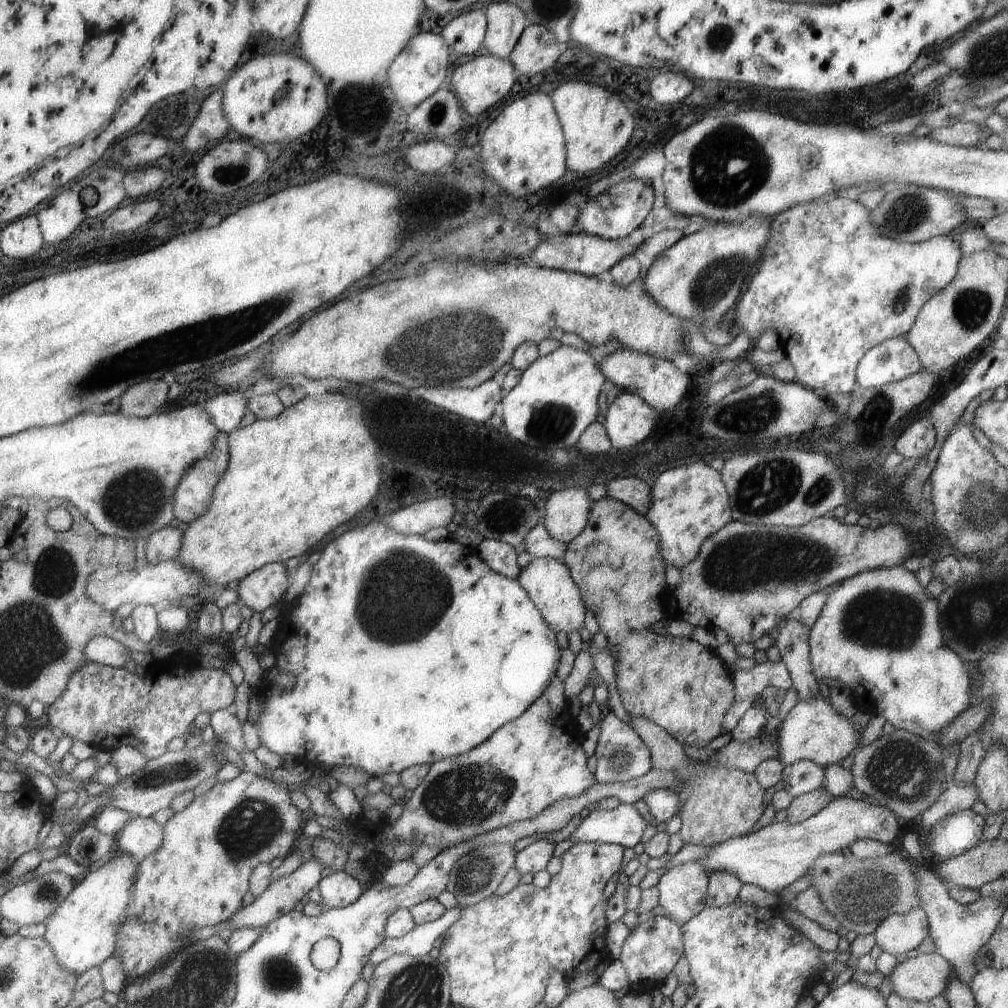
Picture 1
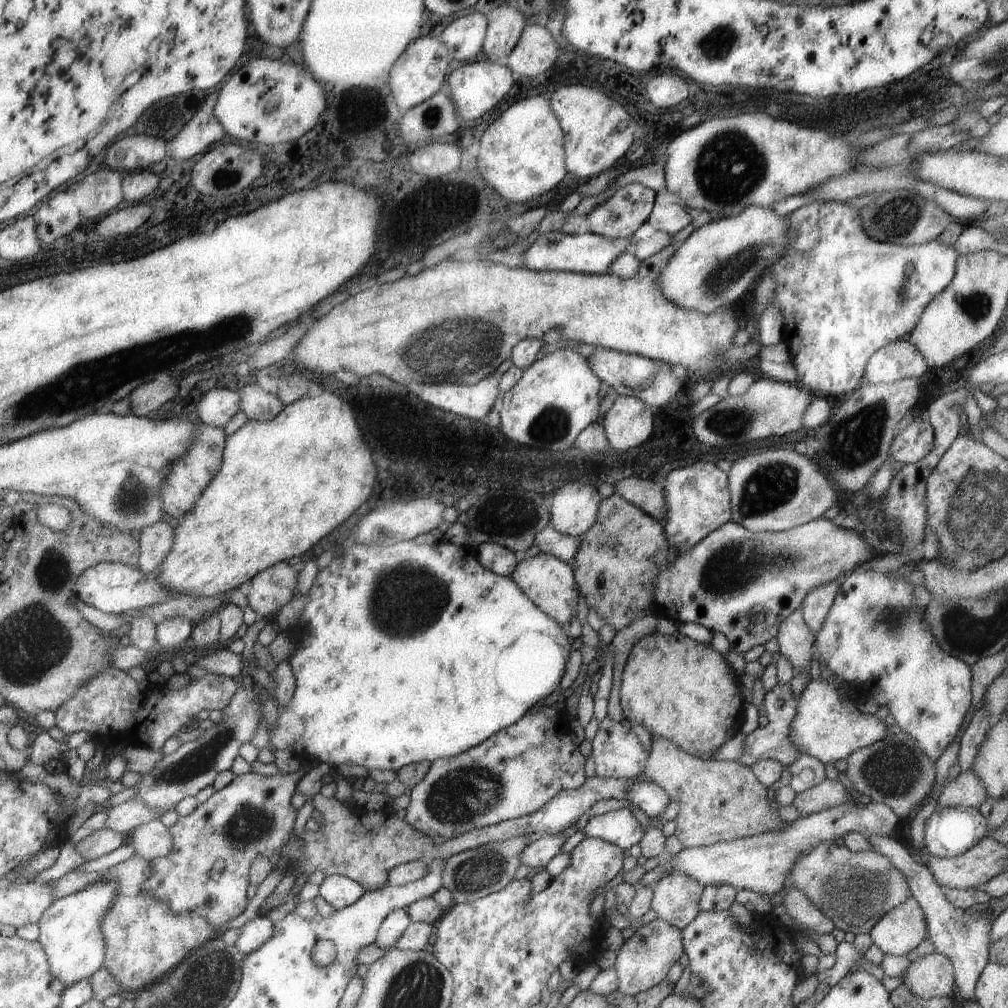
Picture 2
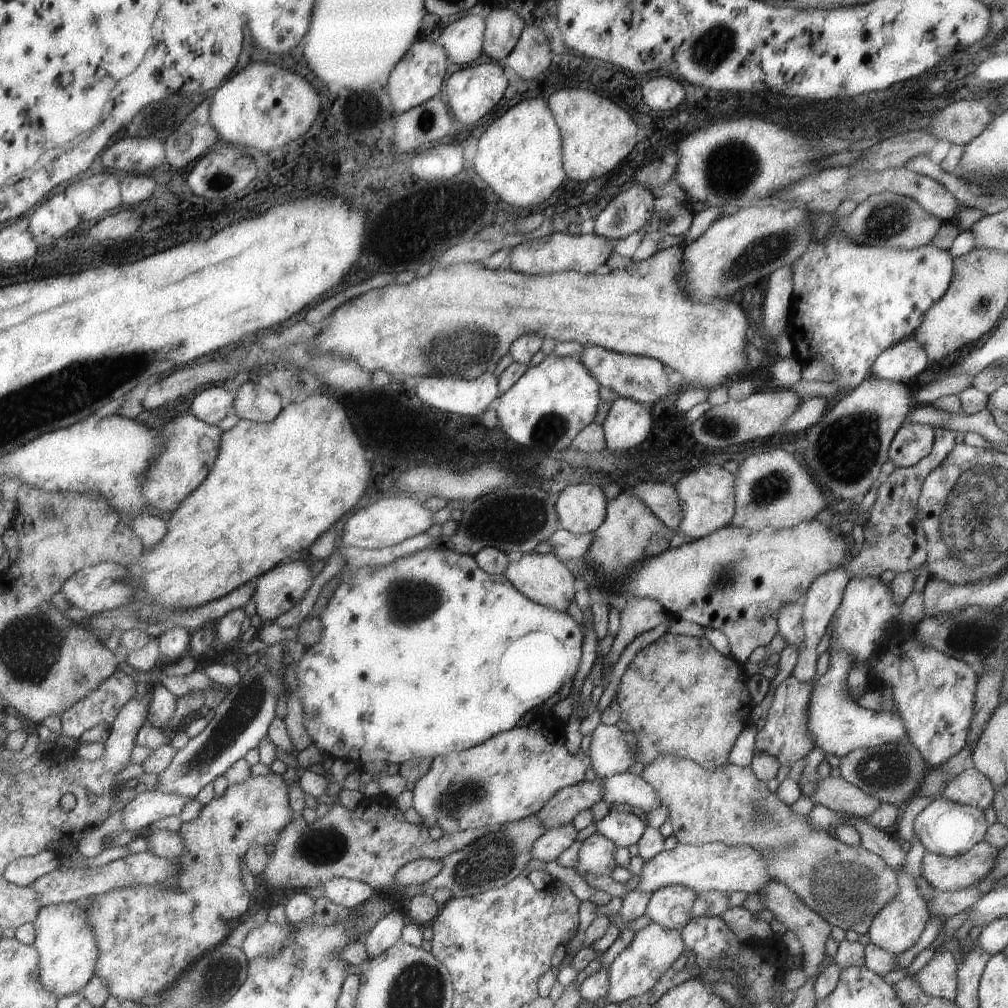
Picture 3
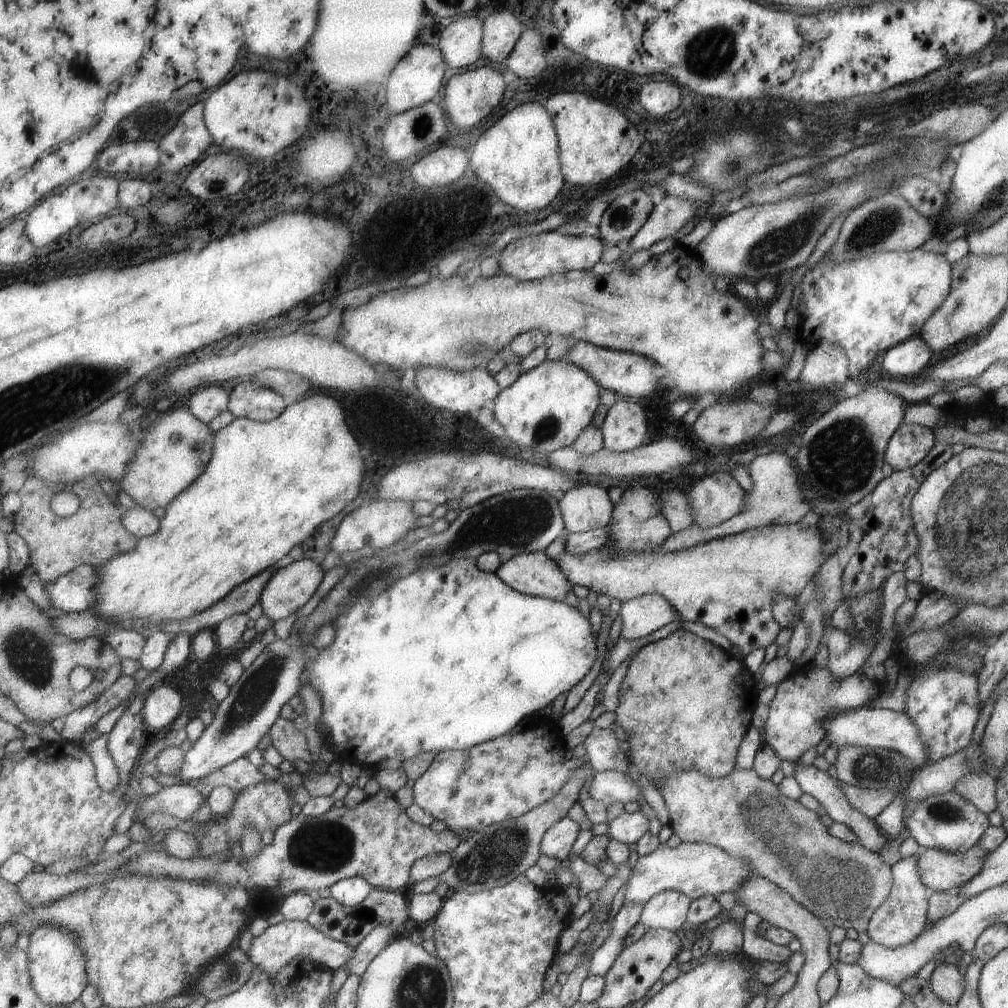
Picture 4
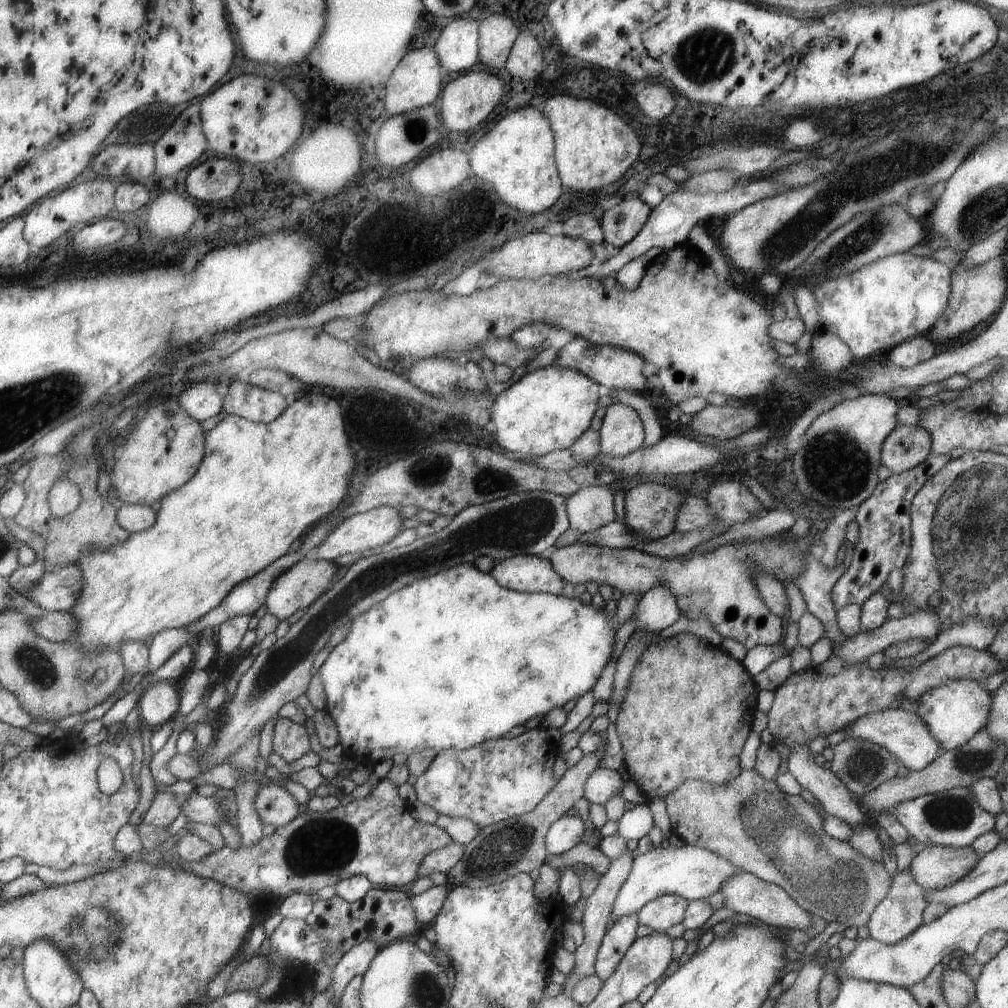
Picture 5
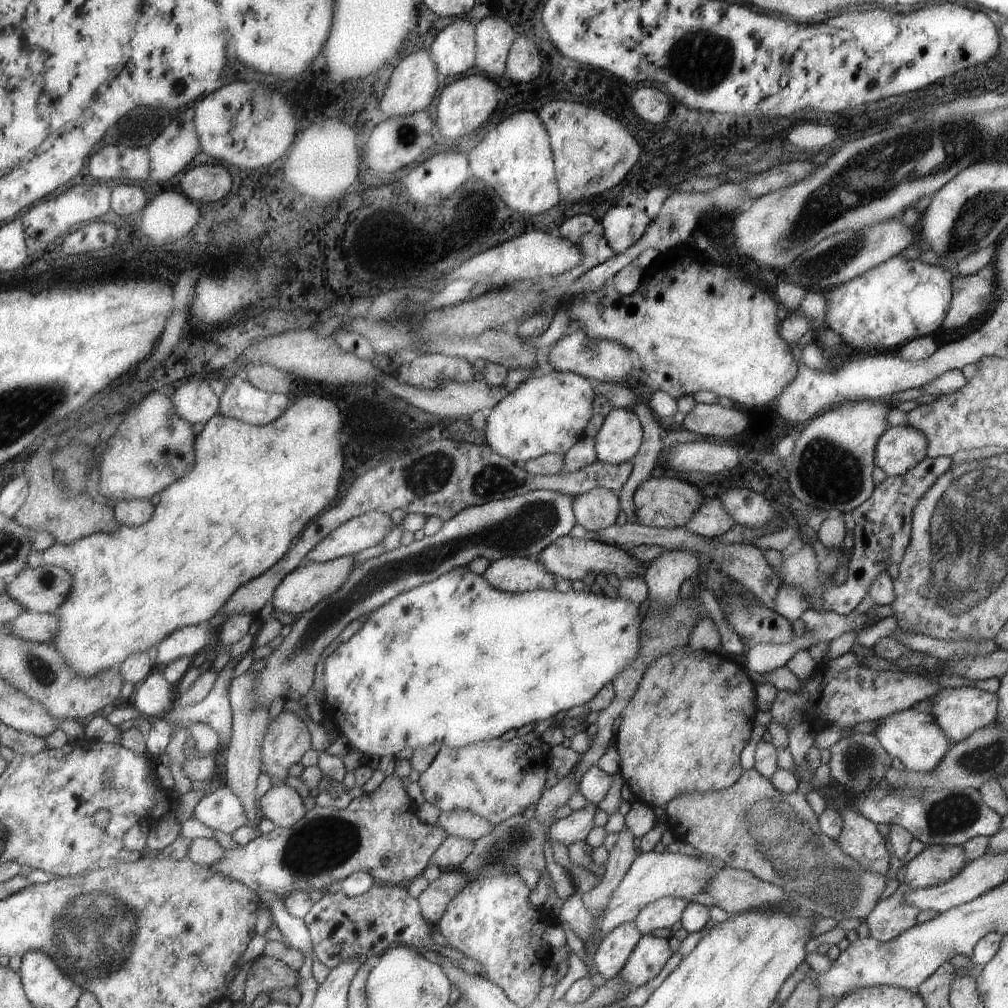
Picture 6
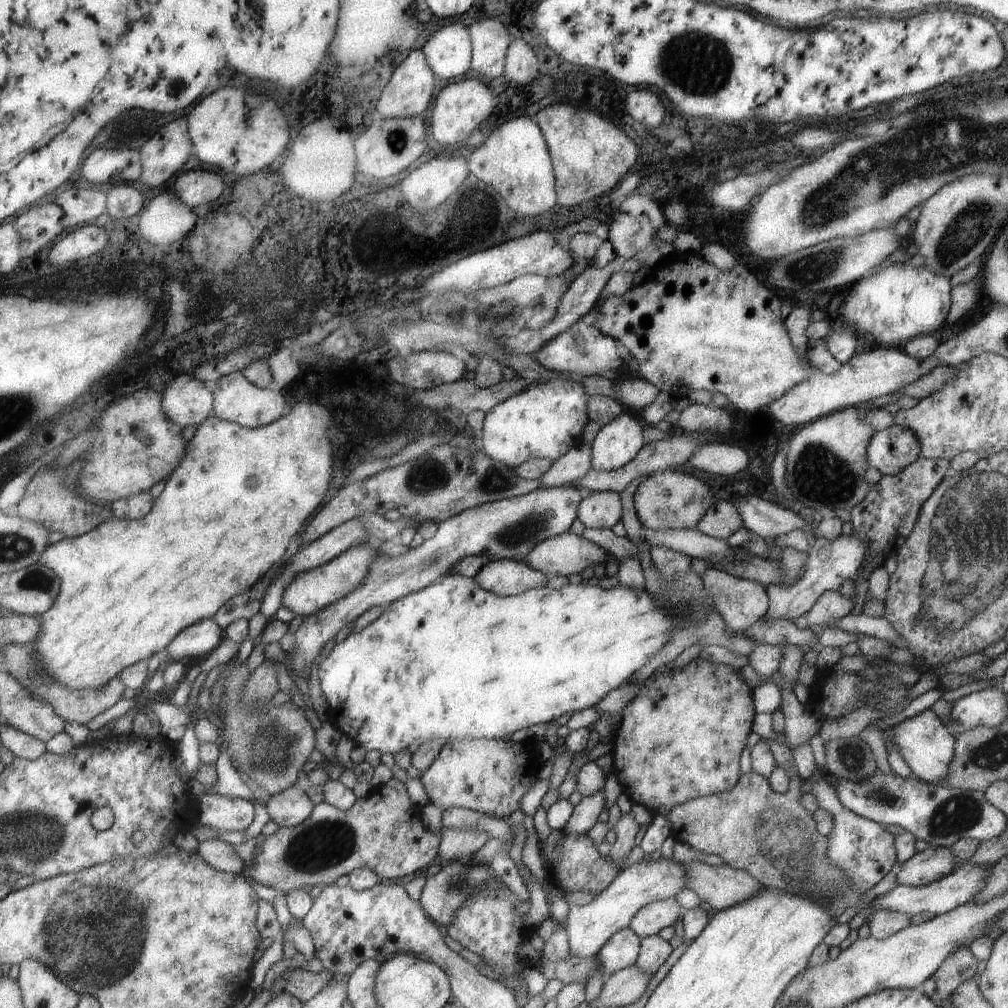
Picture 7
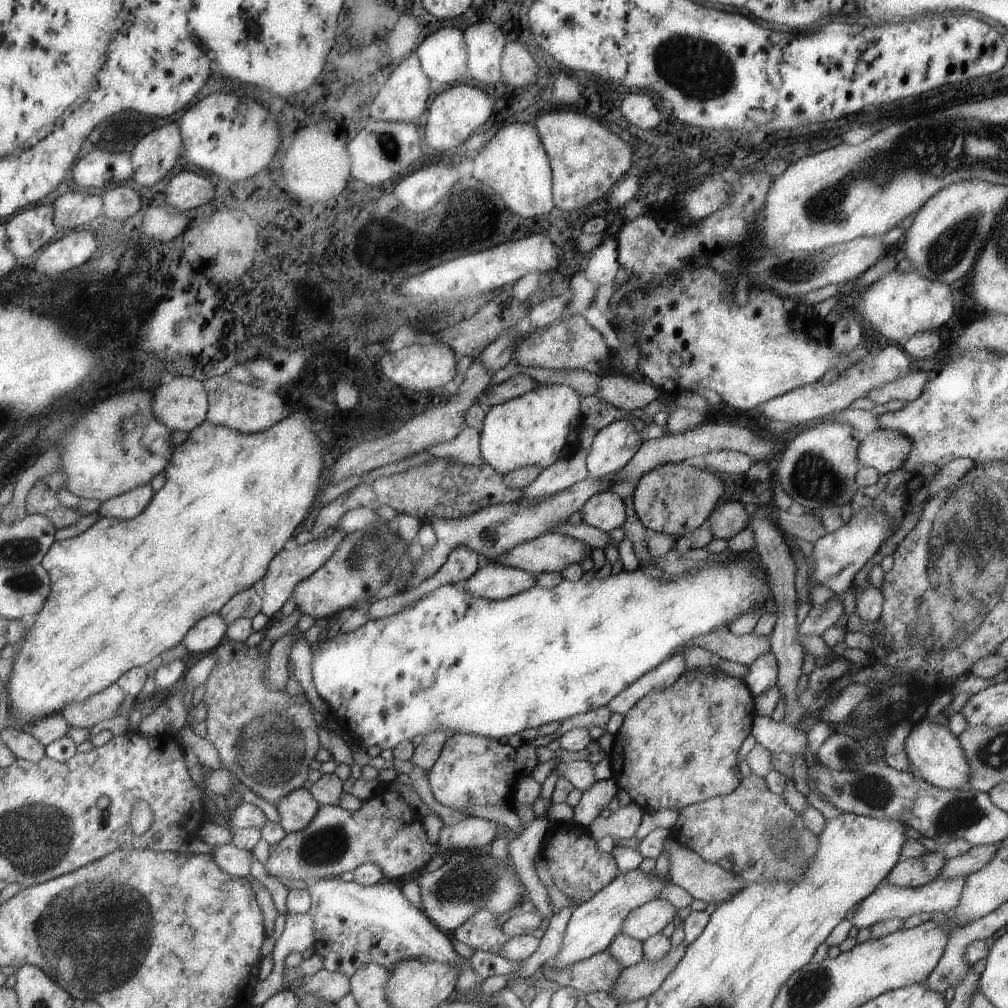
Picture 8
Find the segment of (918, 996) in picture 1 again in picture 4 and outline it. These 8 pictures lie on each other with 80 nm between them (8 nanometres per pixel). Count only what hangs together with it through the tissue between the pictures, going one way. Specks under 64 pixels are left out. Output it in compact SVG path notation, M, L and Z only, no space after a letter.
M943 956L933 968L927 979L931 992L945 1004L955 1005L964 989L963 975L959 974L955 964L943 964Z

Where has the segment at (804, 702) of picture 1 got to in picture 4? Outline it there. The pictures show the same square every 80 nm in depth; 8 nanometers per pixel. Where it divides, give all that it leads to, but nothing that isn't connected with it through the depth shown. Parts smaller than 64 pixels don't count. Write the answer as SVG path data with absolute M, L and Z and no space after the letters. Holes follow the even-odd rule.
M830 618L826 621L826 627L822 634L823 638L825 638L825 648L828 650L826 669L829 671L829 674L833 679L840 681L855 673L859 666L863 664L873 648L877 632L871 635L868 639L853 639L845 631L829 628L829 626L827 626L827 622L829 621ZM859 707L856 709L847 709L829 713L821 722L821 728L824 730L824 738L829 745L836 749L844 746L854 747L881 747L884 749L896 750L907 760L912 762L916 768L921 768L927 764L926 750L916 731L912 720L904 712L896 712L889 709L871 709L868 707Z

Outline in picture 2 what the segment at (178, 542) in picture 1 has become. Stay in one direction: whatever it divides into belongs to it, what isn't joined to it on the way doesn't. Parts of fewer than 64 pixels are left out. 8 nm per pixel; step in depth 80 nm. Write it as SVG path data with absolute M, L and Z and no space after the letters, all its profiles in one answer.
M159 521L139 531L140 556L137 568L145 574L162 564L162 561L174 544L174 530L164 521Z

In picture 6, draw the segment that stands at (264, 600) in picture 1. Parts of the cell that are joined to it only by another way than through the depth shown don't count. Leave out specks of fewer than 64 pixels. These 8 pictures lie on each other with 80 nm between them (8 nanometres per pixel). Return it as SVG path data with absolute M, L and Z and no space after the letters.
M345 555L322 563L309 561L289 571L275 586L270 605L275 614L286 613L300 615L316 605L322 598L328 597L346 579L349 571L355 566L352 555Z

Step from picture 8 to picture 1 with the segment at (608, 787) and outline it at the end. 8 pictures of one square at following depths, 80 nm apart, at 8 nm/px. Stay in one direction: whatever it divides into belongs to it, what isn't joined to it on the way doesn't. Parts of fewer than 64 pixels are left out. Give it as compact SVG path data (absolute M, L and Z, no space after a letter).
M545 839L537 840L521 851L514 854L514 868L520 875L535 874L538 870L545 870L547 862L552 858L555 844Z

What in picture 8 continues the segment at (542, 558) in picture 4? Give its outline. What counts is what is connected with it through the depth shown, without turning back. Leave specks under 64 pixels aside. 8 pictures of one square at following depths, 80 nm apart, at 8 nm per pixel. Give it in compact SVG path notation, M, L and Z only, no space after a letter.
M483 561L475 573L461 584L465 592L487 600L510 598L536 586L535 575L498 561Z

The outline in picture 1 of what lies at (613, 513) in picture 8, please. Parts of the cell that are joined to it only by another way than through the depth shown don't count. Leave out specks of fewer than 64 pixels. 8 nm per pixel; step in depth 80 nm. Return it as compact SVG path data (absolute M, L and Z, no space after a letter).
M572 487L553 491L545 497L542 525L553 540L566 544L583 530L592 503L585 492Z

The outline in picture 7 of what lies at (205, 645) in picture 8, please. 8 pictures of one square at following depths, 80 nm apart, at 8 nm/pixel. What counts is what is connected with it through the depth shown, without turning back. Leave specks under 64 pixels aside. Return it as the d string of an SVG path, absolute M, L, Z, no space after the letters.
M213 619L200 620L180 630L180 632L164 646L160 653L165 654L169 662L176 660L186 661L188 658L193 658L193 656L204 657L220 643L222 638L223 629L217 626L217 623Z

